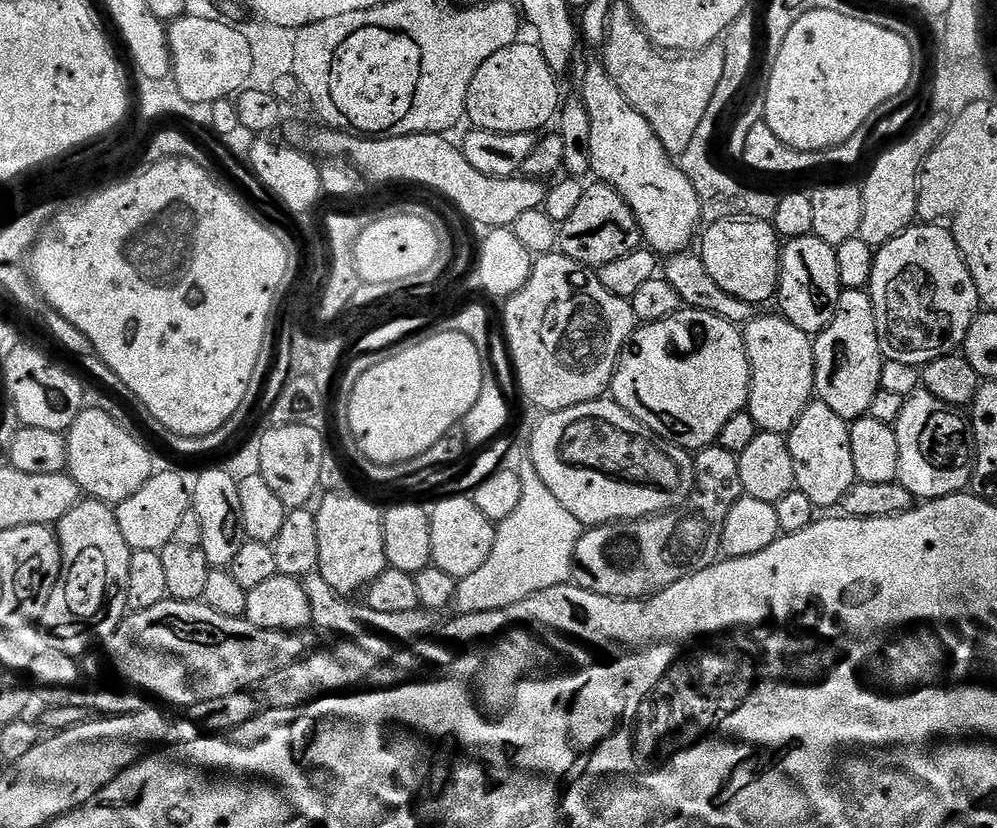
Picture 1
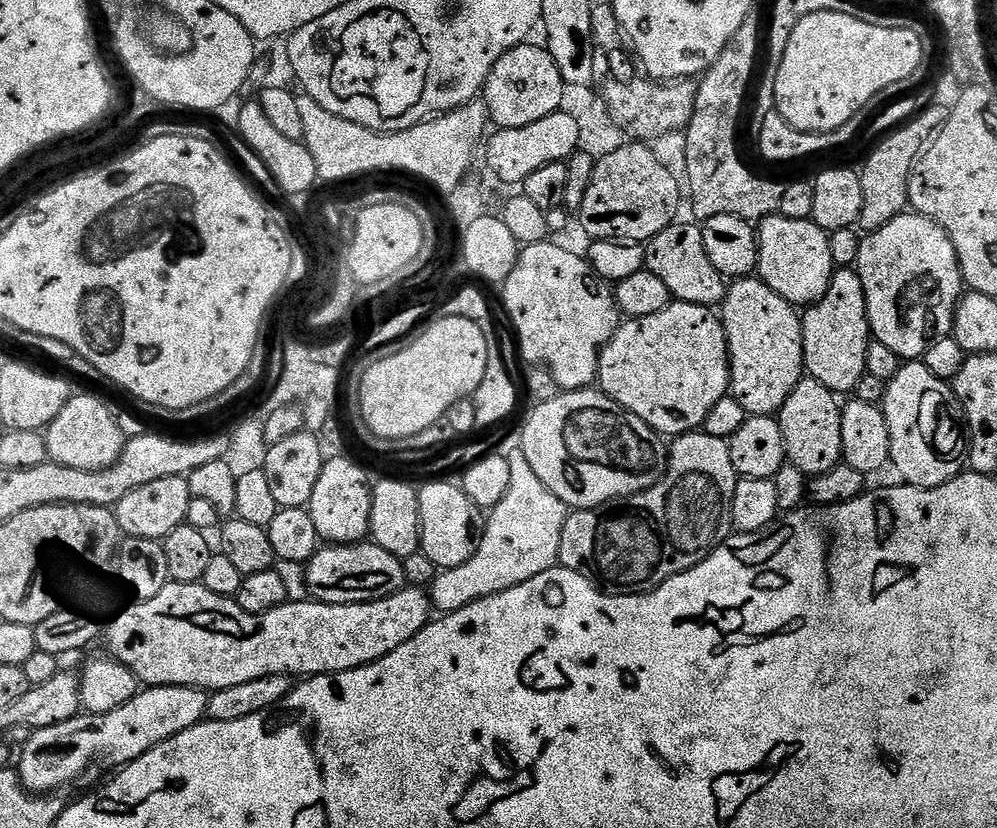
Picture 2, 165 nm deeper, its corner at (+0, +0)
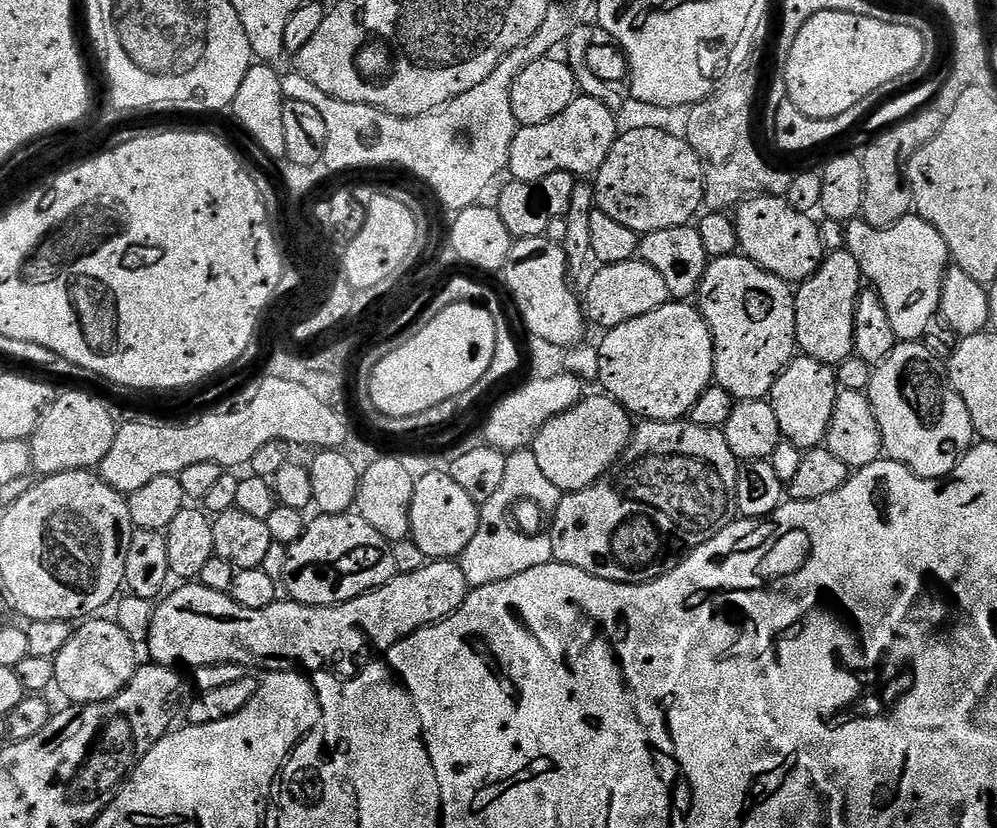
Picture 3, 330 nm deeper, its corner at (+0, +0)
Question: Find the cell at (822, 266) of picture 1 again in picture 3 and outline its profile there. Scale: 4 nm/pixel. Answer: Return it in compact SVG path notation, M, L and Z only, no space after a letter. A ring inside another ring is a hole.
M749 196L734 209L739 251L753 260L762 270L798 286L810 278L824 261L826 250L822 246L820 224L812 221L806 212L794 210L783 196Z

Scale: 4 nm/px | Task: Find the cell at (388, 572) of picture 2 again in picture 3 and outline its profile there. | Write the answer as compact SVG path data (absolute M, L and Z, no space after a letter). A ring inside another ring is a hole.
M355 511L339 512L338 514L316 514L316 517L309 519L304 525L302 538L298 542L287 545L286 564L284 578L286 589L291 599L299 604L310 606L330 606L331 604L345 604L370 590L380 588L383 584L389 584L397 576L394 566L394 550L392 544L366 522Z

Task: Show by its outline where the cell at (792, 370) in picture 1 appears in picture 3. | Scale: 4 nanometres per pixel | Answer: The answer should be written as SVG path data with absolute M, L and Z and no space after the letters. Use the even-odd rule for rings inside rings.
M733 254L731 256L718 256L715 257L707 265L704 272L704 277L698 289L698 307L704 316L704 321L708 323L708 329L712 335L714 342L714 380L715 383L722 389L726 390L732 395L733 401L739 402L742 400L763 400L769 395L774 386L774 382L786 370L786 366L791 360L795 360L798 355L796 346L796 293L793 285L789 284L787 280L778 278L774 274L770 274L766 270L762 270L762 266L755 264L753 260L748 259L743 254Z

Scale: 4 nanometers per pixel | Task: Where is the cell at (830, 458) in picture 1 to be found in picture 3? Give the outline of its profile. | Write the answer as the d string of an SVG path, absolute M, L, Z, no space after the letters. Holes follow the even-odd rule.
M803 354L797 355L774 382L770 393L770 403L778 418L781 437L802 450L821 447L828 439L830 418L840 391L833 365L823 364Z

